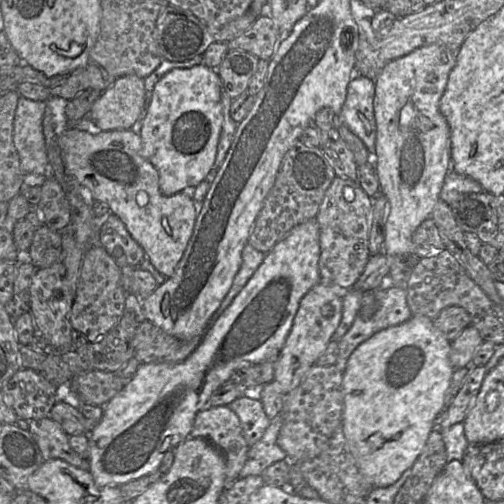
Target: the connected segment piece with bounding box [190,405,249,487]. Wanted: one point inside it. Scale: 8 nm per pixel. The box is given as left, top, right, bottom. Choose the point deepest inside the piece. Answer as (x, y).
(219, 425)

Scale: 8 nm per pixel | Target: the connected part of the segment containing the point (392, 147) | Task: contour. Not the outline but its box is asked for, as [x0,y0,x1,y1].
[374,44,456,288]

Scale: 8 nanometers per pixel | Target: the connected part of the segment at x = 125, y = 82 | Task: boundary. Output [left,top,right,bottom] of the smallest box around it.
[88,74,146,131]

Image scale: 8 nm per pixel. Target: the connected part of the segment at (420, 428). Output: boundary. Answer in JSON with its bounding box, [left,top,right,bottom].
[342,315,455,488]

